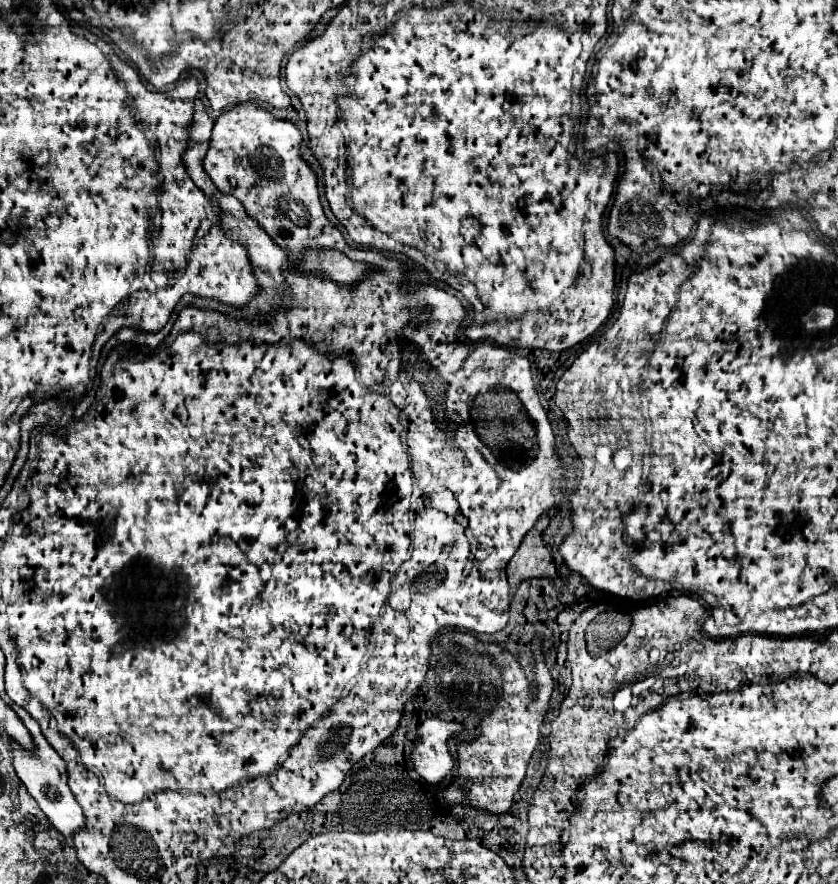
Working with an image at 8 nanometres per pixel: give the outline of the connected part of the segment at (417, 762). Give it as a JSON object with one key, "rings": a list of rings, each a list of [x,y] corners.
{"rings":[[[424,719],[418,725],[410,761],[426,785],[436,787],[452,773],[456,761],[450,755],[448,741],[462,731],[460,723],[442,719]]]}

